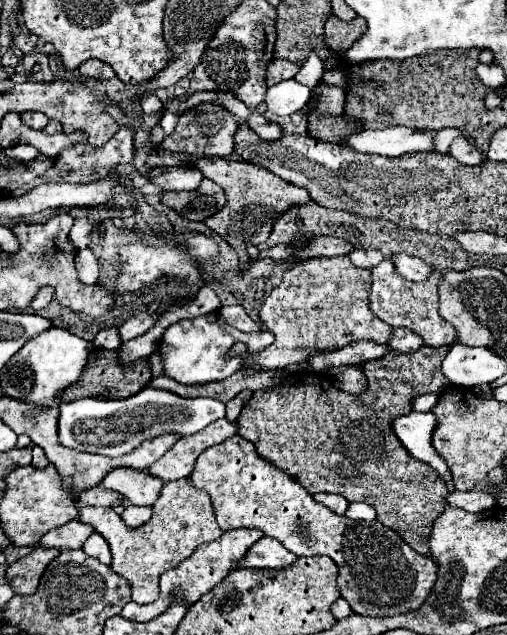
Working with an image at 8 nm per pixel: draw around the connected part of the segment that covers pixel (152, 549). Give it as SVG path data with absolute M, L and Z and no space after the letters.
M178 479L164 483L160 499L152 505L152 519L136 529L124 527L120 515L112 507L80 507L80 521L88 523L100 533L110 549L112 549L112 569L128 579L132 585L132 601L134 603L152 603L160 597L160 575L180 561L184 561L198 545L220 539L222 529L214 519L214 507L210 495L204 489L194 487L190 479Z

